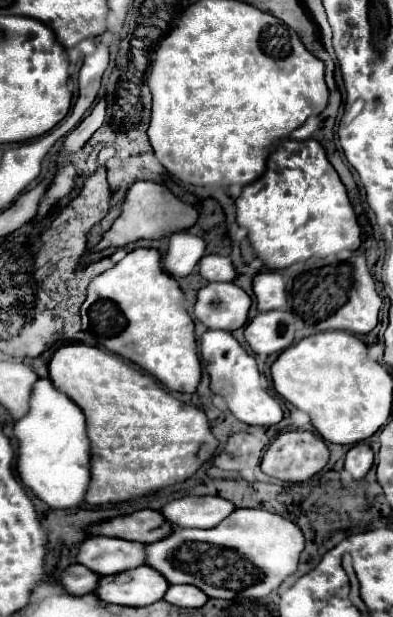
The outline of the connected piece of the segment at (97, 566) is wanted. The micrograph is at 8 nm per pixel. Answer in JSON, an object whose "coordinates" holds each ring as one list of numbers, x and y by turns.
{"coordinates":[[95,536,87,538,79,546,75,562,89,568,91,572,97,572,99,576,115,574,127,568,143,566,145,564,143,548,145,544,135,544,121,538]]}

